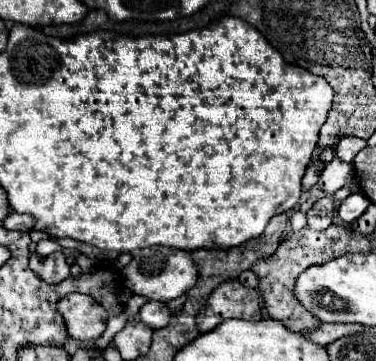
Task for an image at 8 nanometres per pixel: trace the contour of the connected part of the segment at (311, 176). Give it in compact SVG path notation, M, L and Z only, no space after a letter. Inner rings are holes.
M310 165L310 167L308 167L308 171L306 171L306 175L304 175L304 193L310 191L310 189L318 183L320 173L322 173L322 169L318 169L316 165Z

